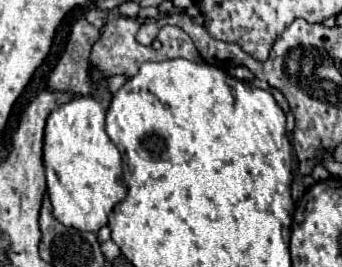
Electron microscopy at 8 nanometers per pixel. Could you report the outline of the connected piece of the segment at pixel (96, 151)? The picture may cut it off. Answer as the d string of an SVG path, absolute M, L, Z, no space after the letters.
M79 97L47 119L43 163L53 215L67 227L97 233L107 225L109 211L125 199L127 187L121 173L121 153L105 131L106 109L93 97Z

